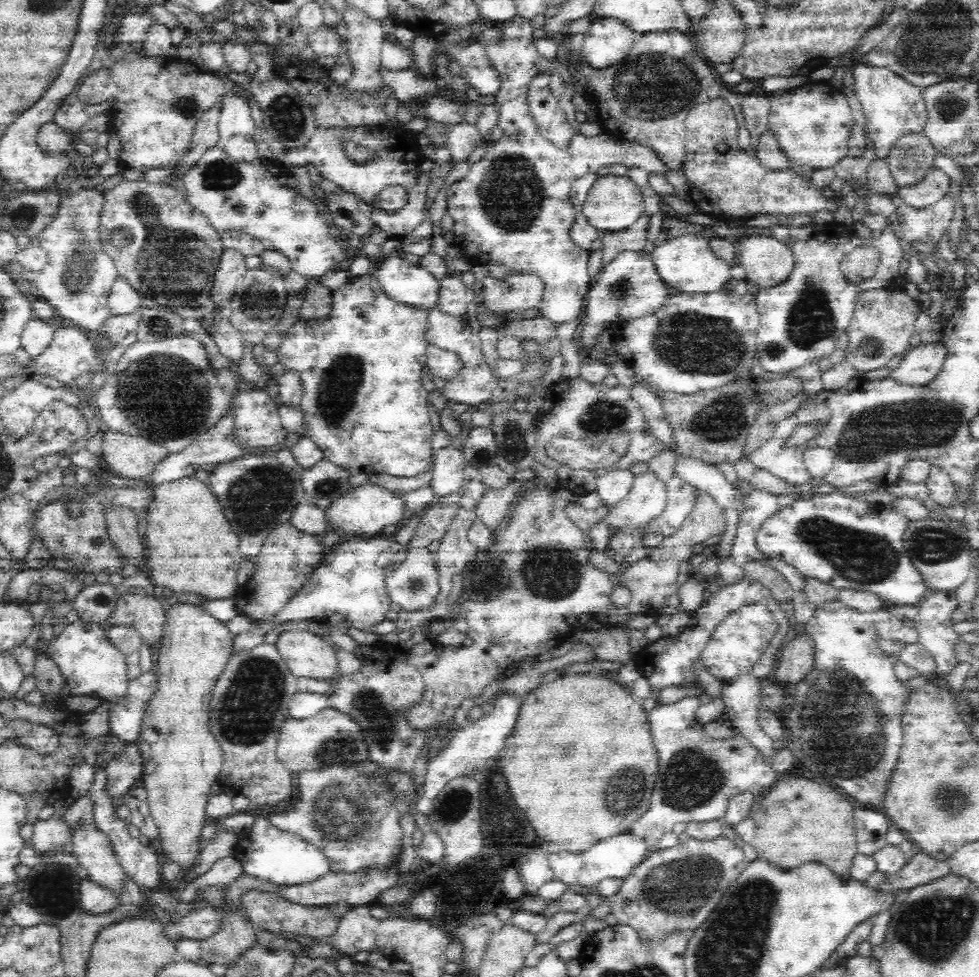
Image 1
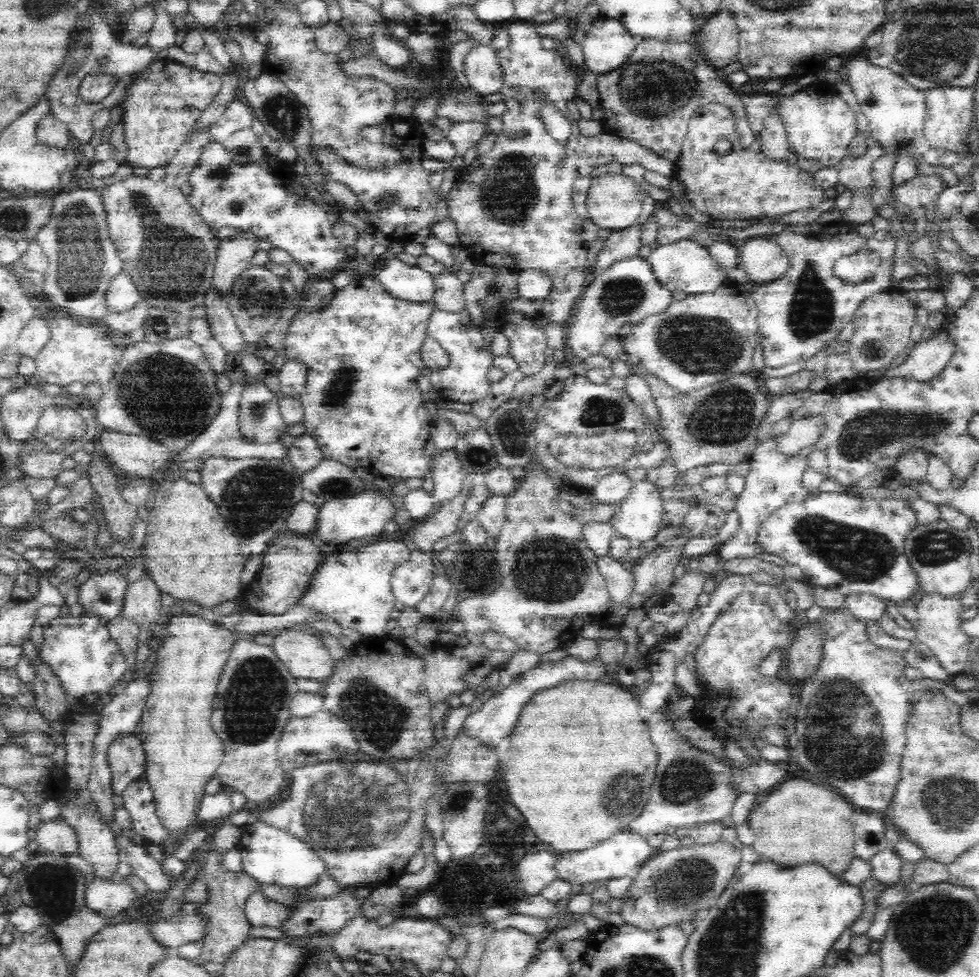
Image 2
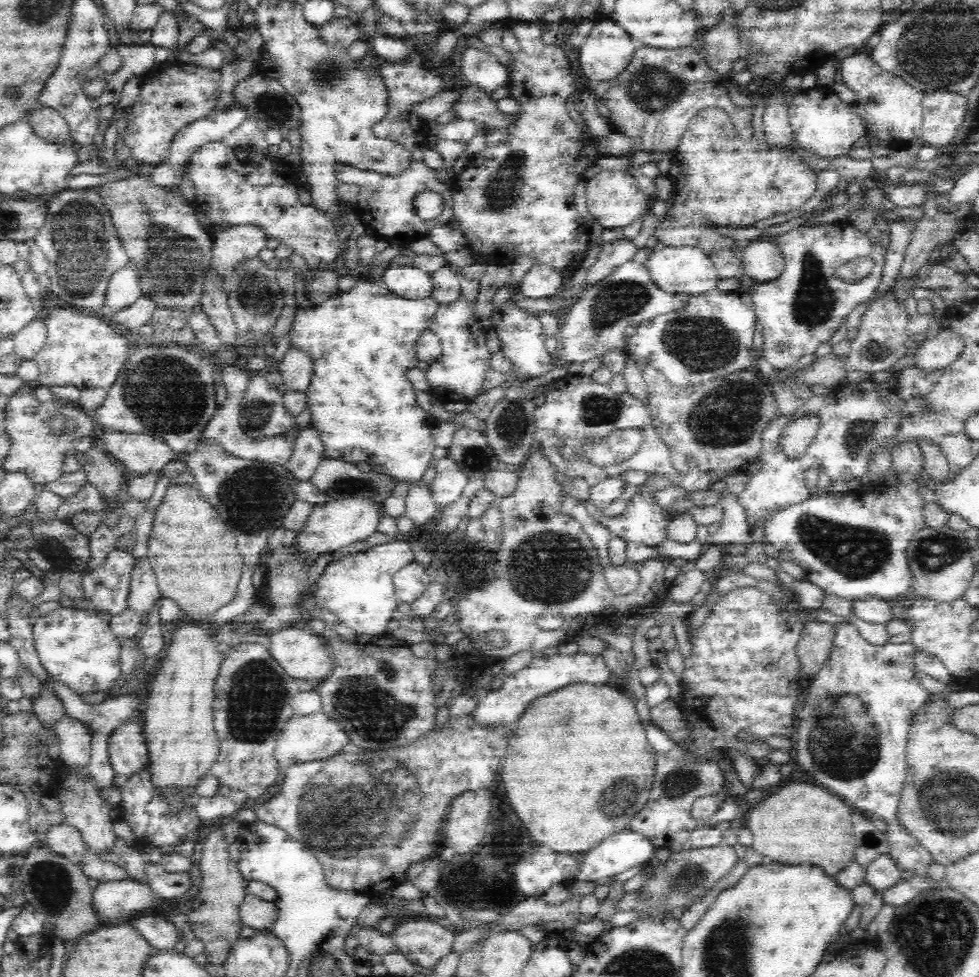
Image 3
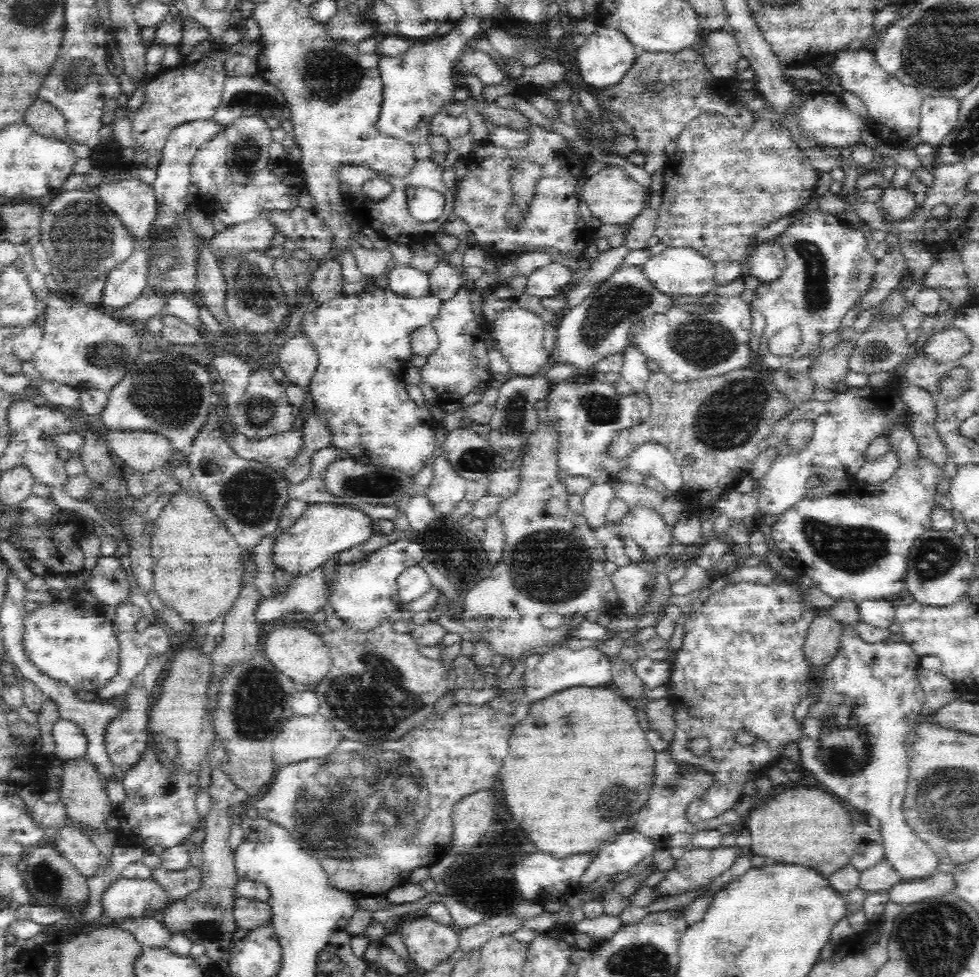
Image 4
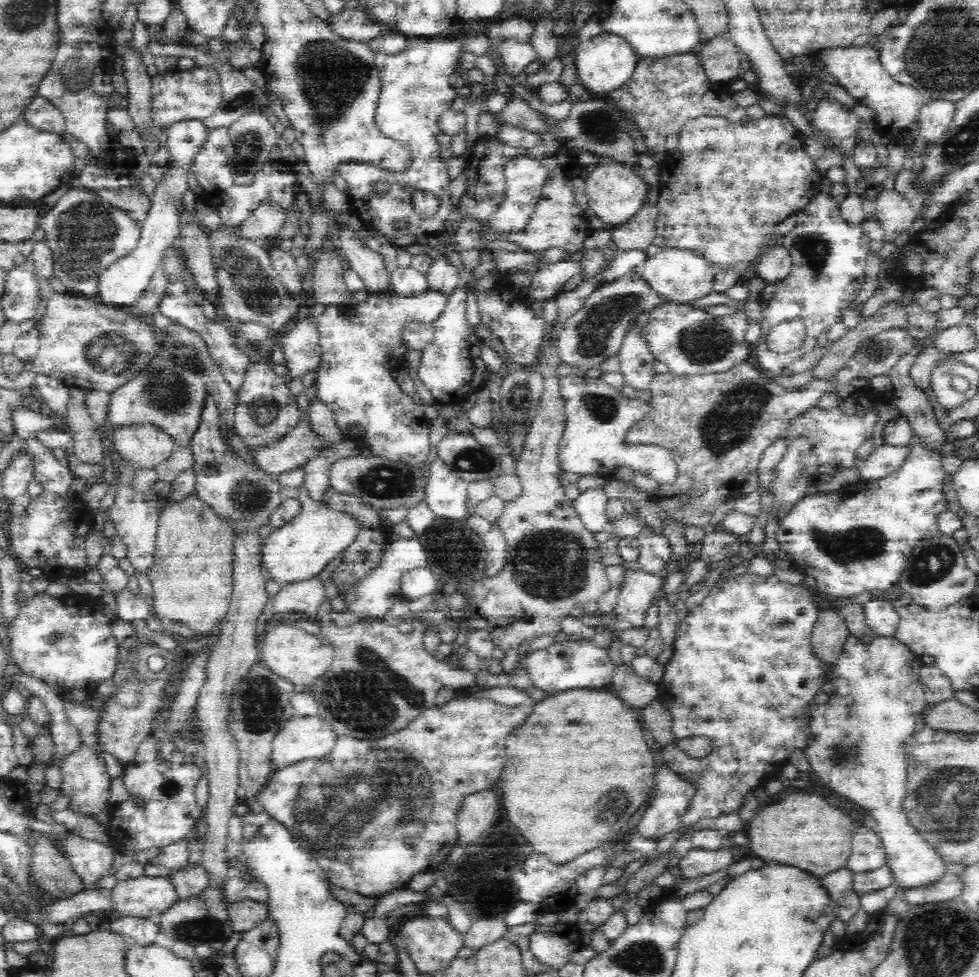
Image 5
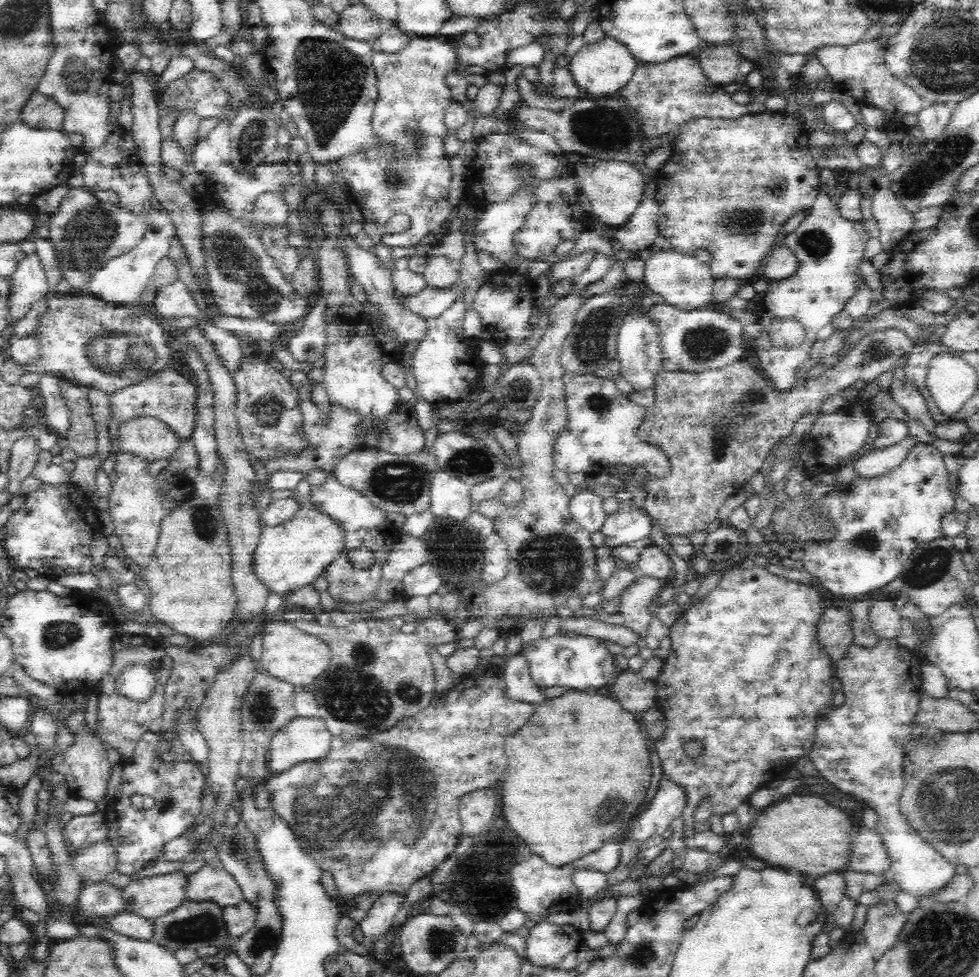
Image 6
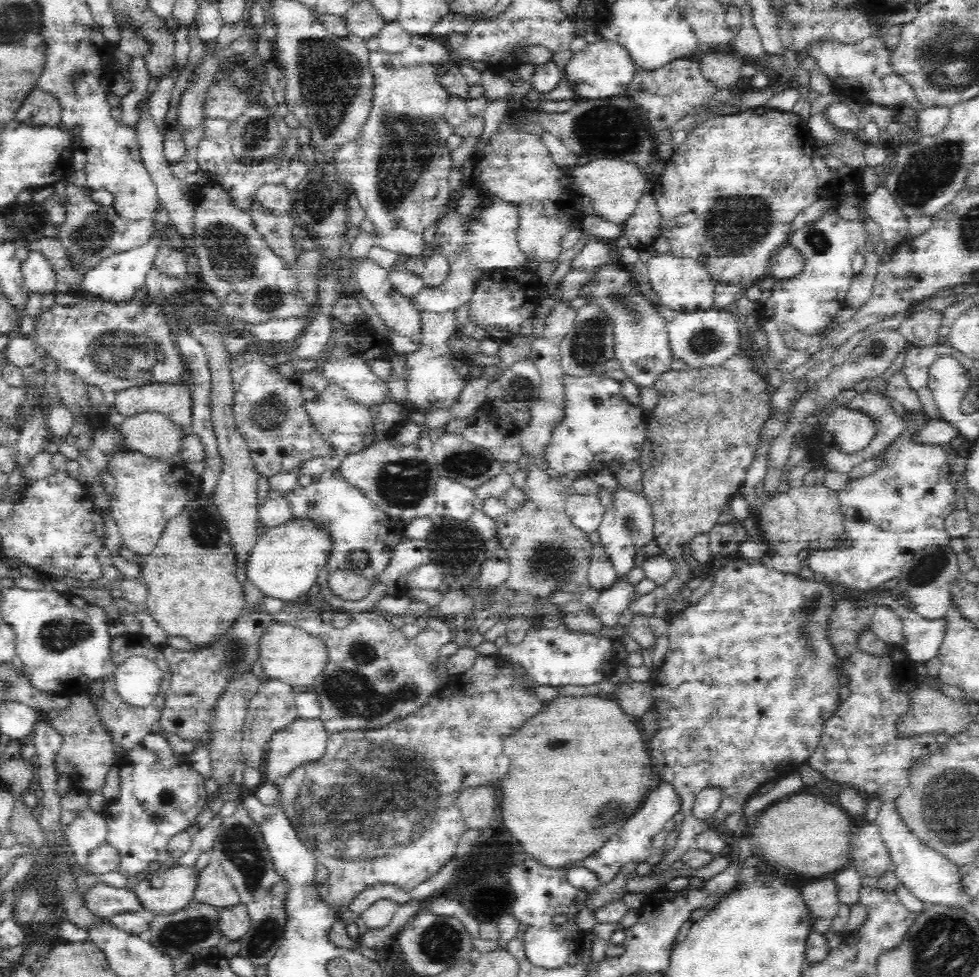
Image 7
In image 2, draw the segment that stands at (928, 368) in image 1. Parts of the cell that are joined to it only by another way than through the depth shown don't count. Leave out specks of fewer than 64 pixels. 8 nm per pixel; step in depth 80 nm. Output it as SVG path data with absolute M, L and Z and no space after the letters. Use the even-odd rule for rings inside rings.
M942 330L938 337L922 339L897 363L884 372L884 377L902 378L913 382L929 382L938 379L941 370L948 364L954 345L948 333Z

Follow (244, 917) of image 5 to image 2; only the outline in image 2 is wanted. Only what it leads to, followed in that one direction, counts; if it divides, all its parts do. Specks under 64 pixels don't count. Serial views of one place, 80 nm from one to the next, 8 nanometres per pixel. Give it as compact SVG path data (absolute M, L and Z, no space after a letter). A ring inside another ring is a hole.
M262 892L250 894L250 897L245 903L245 914L246 918L248 919L248 923L250 923L252 927L268 927L279 929L286 924L286 920L288 920L290 917L296 916L293 906L284 905L274 900L270 900Z

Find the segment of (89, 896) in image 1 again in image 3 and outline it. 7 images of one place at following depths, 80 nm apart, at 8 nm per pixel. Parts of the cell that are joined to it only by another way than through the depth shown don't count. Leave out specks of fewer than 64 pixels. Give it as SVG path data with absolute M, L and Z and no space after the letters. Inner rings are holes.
M99 882L92 894L92 907L101 920L136 915L160 904L165 903L152 893L150 886L140 882Z

